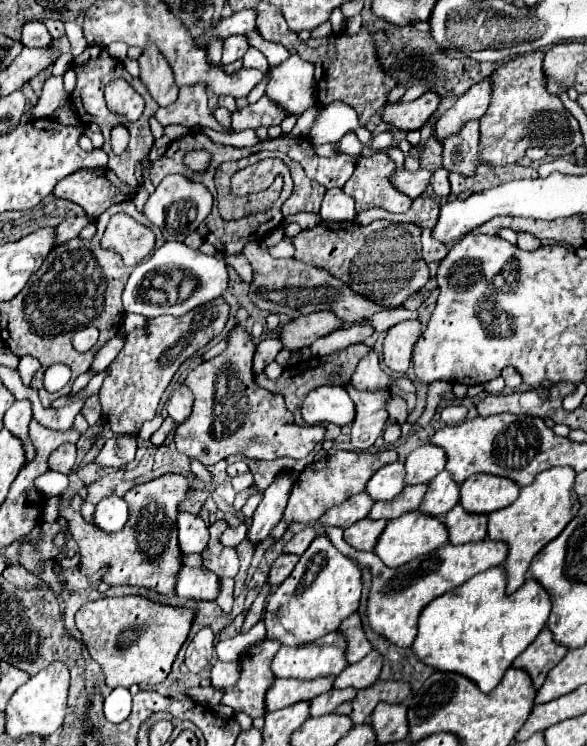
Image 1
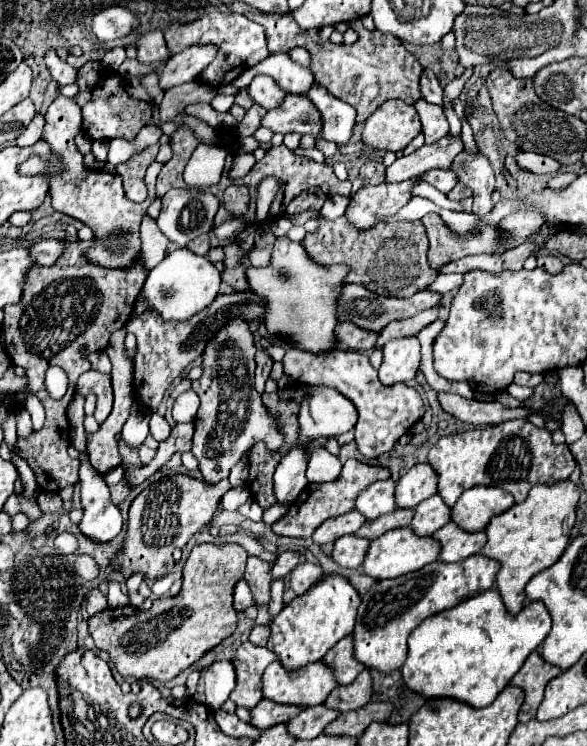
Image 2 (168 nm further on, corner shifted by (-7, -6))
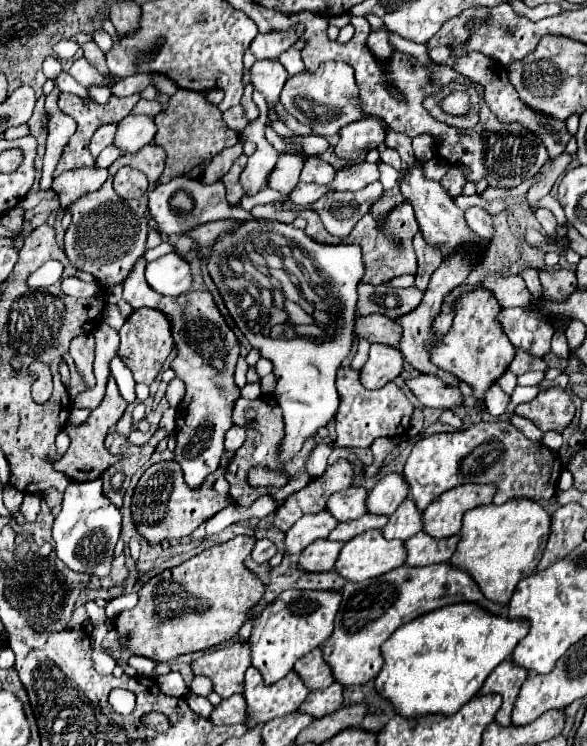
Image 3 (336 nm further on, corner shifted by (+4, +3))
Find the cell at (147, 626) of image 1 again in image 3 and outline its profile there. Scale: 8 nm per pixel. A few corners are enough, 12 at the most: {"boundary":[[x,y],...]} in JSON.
{"boundary":[[236,536],[150,578],[116,618],[134,654],[214,648],[264,596]]}

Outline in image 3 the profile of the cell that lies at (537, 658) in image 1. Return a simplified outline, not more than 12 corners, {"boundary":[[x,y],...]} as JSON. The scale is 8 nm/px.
{"boundary":[[504,660],[486,678],[478,696],[500,694],[494,718],[510,724],[512,706],[528,672]]}

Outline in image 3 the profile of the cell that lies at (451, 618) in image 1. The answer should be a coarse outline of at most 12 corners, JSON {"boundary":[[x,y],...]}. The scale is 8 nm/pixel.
{"boundary":[[470,602],[384,642],[376,692],[404,718],[452,716],[528,622]]}

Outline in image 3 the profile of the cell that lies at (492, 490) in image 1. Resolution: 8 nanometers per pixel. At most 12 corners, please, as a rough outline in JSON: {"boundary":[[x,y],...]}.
{"boundary":[[492,484],[444,492],[422,512],[432,538],[456,536],[464,512],[490,504]]}

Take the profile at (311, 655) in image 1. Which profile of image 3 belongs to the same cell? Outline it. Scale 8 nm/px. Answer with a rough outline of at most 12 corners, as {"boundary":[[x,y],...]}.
{"boundary":[[246,670],[244,724],[254,728],[298,710],[308,688],[294,672],[266,686]]}

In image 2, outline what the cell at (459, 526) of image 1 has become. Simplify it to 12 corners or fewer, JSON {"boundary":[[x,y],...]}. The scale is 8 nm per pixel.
{"boundary":[[447,523],[433,535],[441,561],[455,563],[477,555],[485,533]]}

